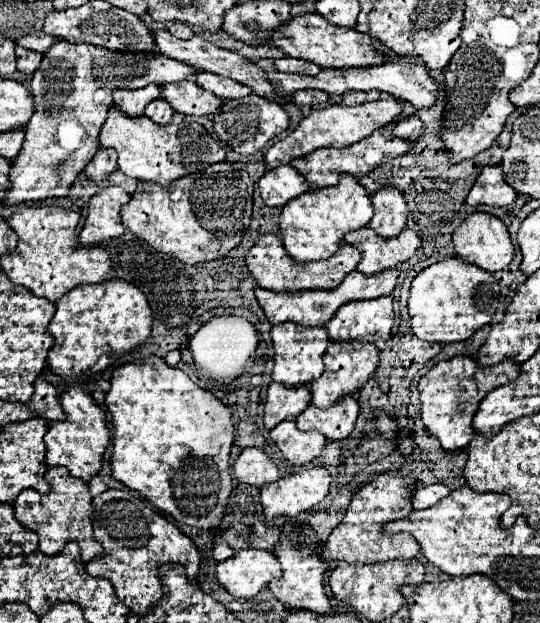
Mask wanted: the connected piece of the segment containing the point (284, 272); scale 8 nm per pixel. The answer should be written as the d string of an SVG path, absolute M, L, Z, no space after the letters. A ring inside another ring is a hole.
M263 235L247 255L247 269L253 275L253 279L259 283L259 287L269 291L307 291L307 289L335 289L347 273L357 269L357 263L361 259L361 251L353 245L343 245L333 257L325 261L311 261L311 263L297 263L291 261L287 251L281 245L281 239L277 235Z

